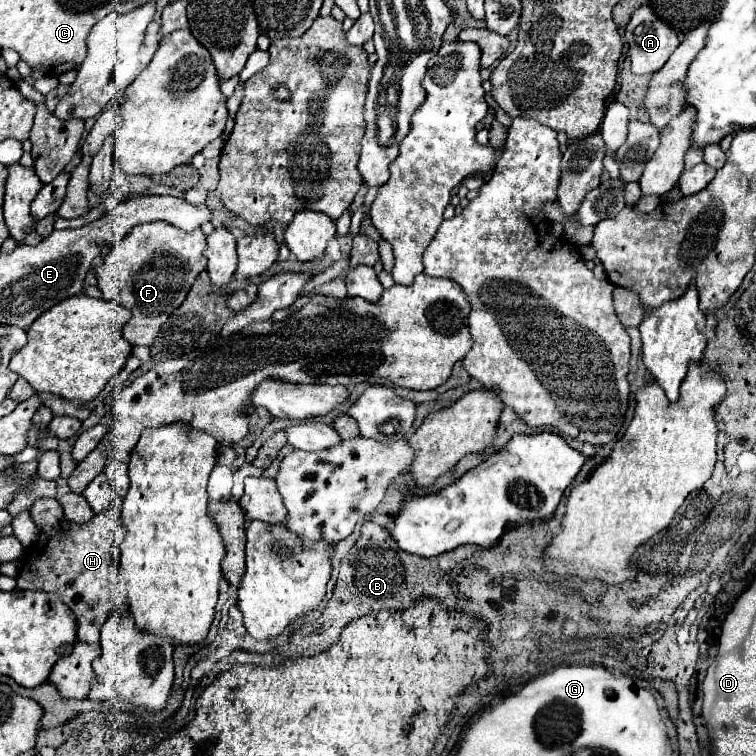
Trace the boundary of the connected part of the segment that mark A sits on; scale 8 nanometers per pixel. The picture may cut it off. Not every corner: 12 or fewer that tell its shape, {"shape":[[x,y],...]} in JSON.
{"shape":[[648,4],[624,36],[634,74],[658,72],[680,44]]}

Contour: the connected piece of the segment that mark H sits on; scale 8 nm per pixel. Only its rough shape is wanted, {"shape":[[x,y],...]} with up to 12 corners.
{"shape":[[54,498],[30,516],[18,588],[54,594],[78,640],[114,610],[120,504],[72,524]]}

